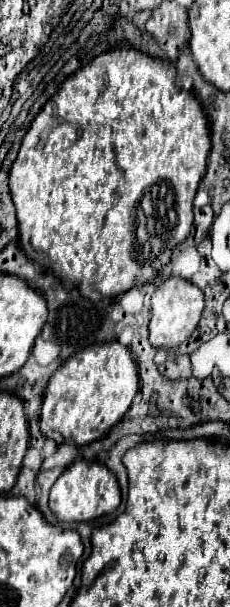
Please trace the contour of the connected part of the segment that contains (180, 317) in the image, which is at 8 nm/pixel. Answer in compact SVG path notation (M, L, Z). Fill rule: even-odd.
M169 277L165 279L151 299L151 321L149 321L149 343L155 349L173 349L191 337L203 311L203 291L191 281Z

